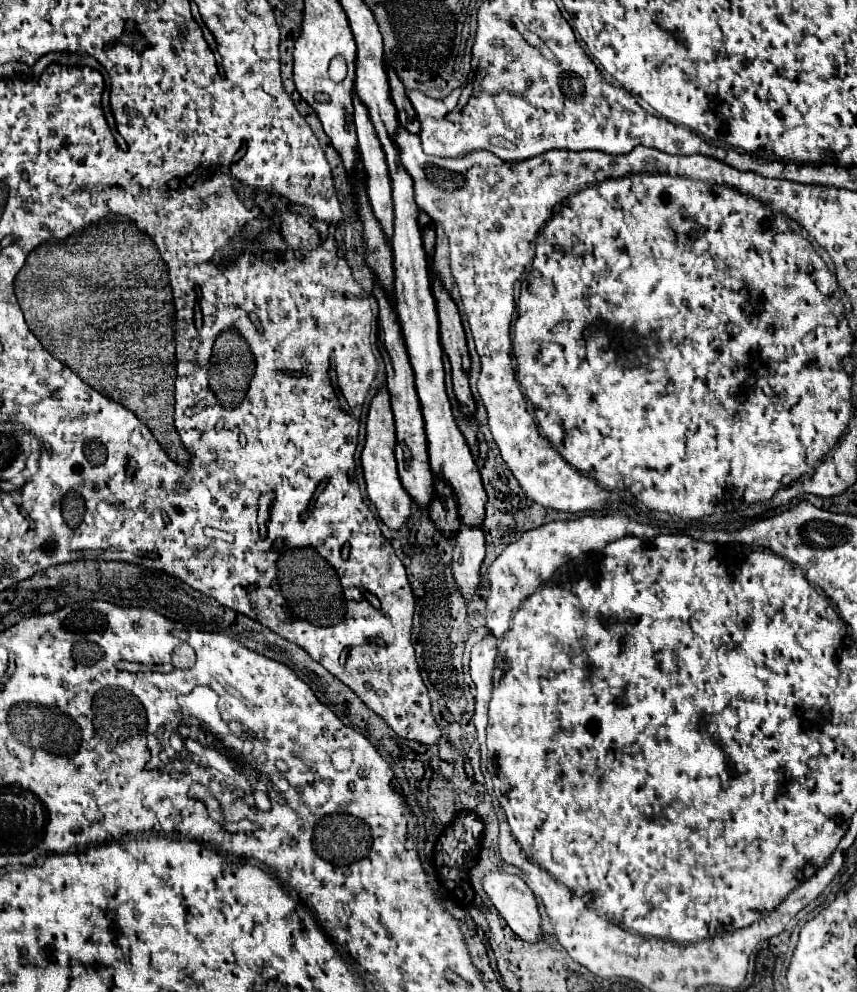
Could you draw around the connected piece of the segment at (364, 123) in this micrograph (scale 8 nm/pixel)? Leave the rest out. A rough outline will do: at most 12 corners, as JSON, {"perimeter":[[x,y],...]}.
{"perimeter":[[354,97],[366,193],[390,241],[394,233],[390,175],[384,151]]}

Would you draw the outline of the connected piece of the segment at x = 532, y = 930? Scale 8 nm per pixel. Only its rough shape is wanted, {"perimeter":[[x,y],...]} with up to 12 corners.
{"perimeter":[[496,871],[482,885],[522,941],[544,937],[534,893]]}

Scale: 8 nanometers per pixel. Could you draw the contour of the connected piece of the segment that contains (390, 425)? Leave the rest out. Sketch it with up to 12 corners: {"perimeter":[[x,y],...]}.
{"perimeter":[[380,387],[368,409],[362,469],[368,499],[392,531],[412,499],[396,469],[390,395]]}

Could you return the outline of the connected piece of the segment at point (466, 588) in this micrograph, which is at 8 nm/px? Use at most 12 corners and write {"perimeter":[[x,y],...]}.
{"perimeter":[[462,525],[452,573],[468,601],[480,589],[484,533]]}

